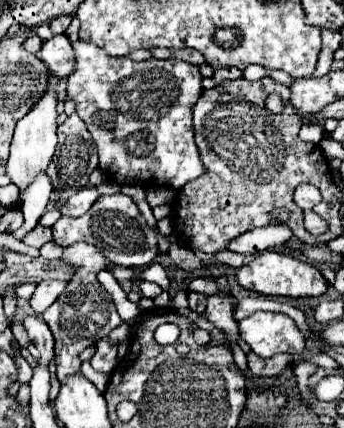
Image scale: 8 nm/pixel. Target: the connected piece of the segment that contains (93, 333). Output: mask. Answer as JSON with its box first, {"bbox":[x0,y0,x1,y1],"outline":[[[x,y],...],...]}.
{"bbox":[42,267,122,383],"outline":[[[74,267],[76,273],[62,291],[62,295],[42,313],[44,321],[48,323],[54,335],[54,361],[56,361],[56,377],[60,383],[66,381],[70,375],[78,375],[82,361],[78,357],[80,351],[94,345],[98,339],[106,337],[114,327],[122,323],[120,315],[116,313],[114,301],[110,293],[98,283],[94,271],[86,271],[84,267]]]}

